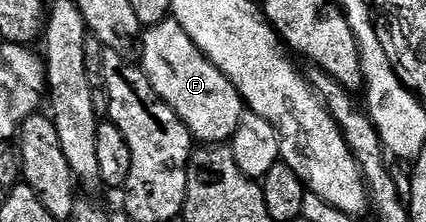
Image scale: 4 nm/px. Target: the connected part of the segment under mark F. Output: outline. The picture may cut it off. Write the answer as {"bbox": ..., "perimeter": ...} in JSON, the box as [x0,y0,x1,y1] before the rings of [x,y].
{"bbox":[139,19,247,147],"perimeter":[[[166,19],[148,26],[140,38],[139,49],[140,45],[139,65],[144,69],[146,79],[155,95],[159,95],[159,99],[179,115],[194,142],[205,147],[232,142],[241,116],[247,112],[245,102],[227,75],[223,75],[223,71],[219,71],[219,67],[215,67],[215,63],[211,63],[195,43],[191,43],[191,35],[187,35],[177,21]]]}

